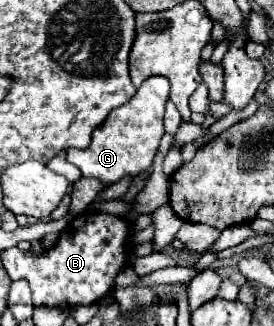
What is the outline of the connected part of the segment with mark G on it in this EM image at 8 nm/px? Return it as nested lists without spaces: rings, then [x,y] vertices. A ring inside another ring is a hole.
[[[150,76],[142,82],[138,92],[132,96],[130,102],[118,106],[108,114],[108,118],[94,130],[92,142],[88,148],[68,148],[66,156],[68,162],[74,164],[82,176],[96,178],[102,184],[114,184],[122,178],[140,176],[146,168],[150,168],[154,152],[160,144],[164,134],[164,106],[168,102],[170,82],[164,76]]]

